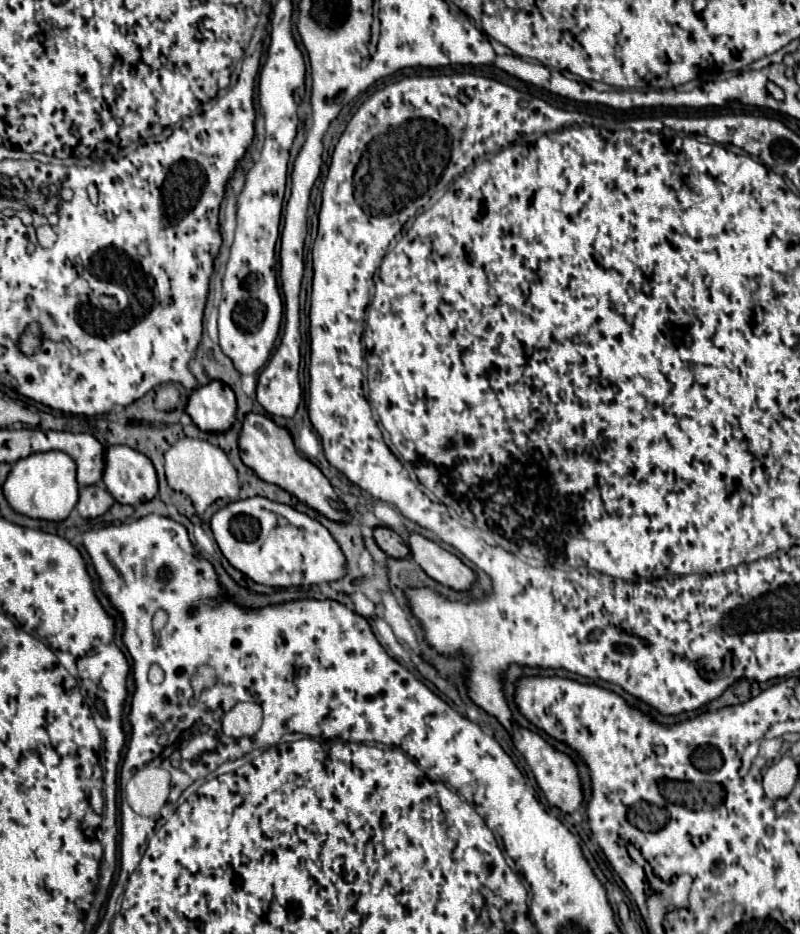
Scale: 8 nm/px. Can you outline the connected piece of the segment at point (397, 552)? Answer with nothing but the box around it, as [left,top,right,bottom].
[374,527,410,559]

